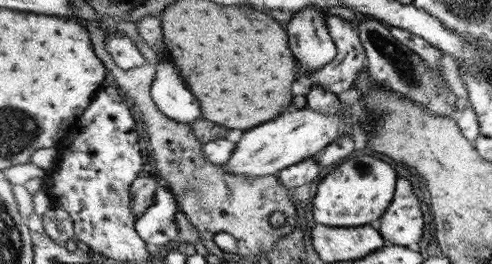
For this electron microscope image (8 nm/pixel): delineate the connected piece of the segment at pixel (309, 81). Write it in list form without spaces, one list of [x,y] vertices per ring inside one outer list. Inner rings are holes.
[[[327,16],[327,28],[330,29],[330,35],[334,37],[338,53],[331,63],[318,71],[312,72],[309,76],[299,76],[299,84],[295,94],[308,96],[315,87],[322,87],[325,91],[339,95],[355,84],[359,74],[366,67],[366,49],[363,48],[362,40],[358,34],[357,22],[345,20],[338,16]]]

